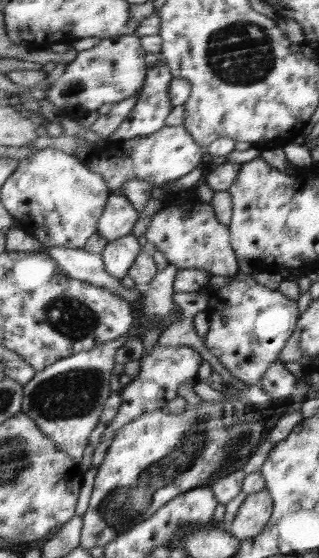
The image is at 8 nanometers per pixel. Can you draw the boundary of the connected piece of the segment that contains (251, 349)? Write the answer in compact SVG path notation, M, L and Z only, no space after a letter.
M230 280L220 291L206 291L207 299L203 302L202 311L207 314L210 327L204 344L230 372L232 377L249 385L259 383L269 368L274 364L285 344L293 336L301 313L296 301L285 298L278 290L269 290L255 280Z

